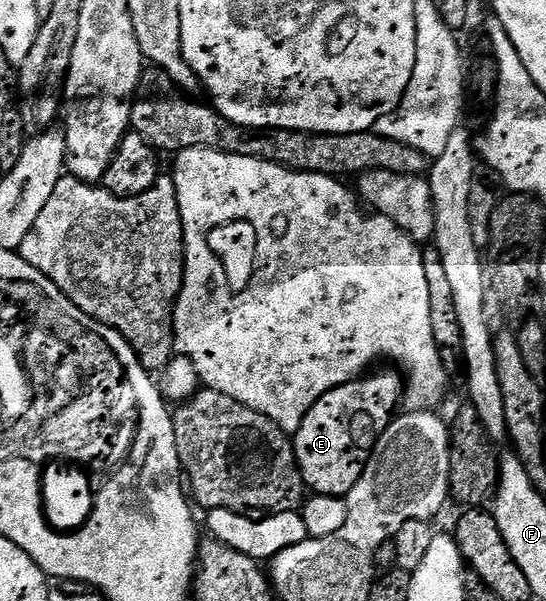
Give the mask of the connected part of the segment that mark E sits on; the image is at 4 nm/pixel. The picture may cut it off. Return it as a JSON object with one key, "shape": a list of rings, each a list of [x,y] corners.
{"shape":[[[399,373],[371,374],[326,392],[306,412],[306,420],[302,420],[302,428],[294,436],[294,445],[304,485],[309,491],[335,498],[347,496],[354,484],[358,484],[376,441],[392,423],[404,396],[405,383]]]}

